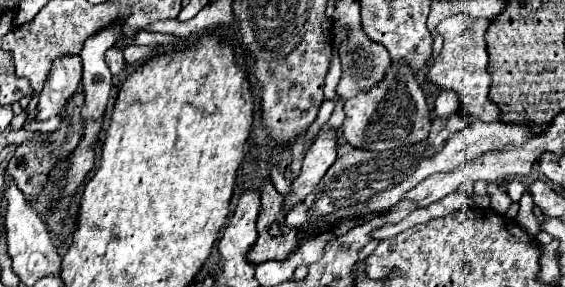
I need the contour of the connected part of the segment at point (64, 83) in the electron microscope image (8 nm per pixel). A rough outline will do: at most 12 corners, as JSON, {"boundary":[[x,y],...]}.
{"boundary":[[79,56],[53,62],[39,94],[37,122],[63,110],[81,84]]}

